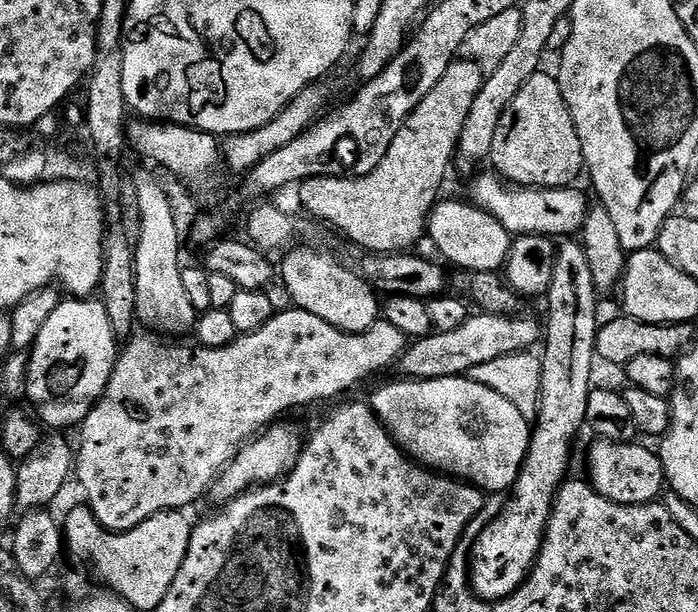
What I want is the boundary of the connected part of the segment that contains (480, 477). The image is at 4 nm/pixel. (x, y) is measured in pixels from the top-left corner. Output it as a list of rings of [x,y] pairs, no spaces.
[[[467,375],[437,380],[405,379],[400,383],[404,384],[374,393],[372,400],[370,399],[370,407],[380,423],[388,429],[389,436],[411,459],[429,470],[474,484],[488,494],[504,494],[511,489],[528,454],[533,425],[509,399],[502,398],[494,390],[470,380]]]

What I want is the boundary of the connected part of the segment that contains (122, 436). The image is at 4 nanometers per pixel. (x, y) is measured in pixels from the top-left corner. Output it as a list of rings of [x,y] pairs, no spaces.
[[[293,306],[289,312],[277,312],[266,326],[262,326],[253,332],[245,332],[237,335],[234,342],[225,348],[202,348],[191,346],[183,348],[180,342],[165,342],[156,334],[133,335],[127,341],[128,349],[121,351],[116,357],[116,365],[112,371],[110,382],[106,386],[103,396],[98,403],[90,410],[90,414],[79,425],[80,448],[74,452],[74,476],[80,479],[80,488],[84,491],[87,507],[92,510],[92,517],[98,521],[108,532],[125,532],[134,530],[146,518],[165,510],[188,510],[188,507],[207,493],[216,477],[227,468],[232,459],[240,452],[241,448],[249,440],[255,440],[263,433],[264,429],[277,423],[281,419],[283,412],[288,412],[291,408],[300,408],[303,404],[316,404],[319,400],[332,400],[335,396],[340,396],[343,392],[351,390],[355,384],[360,384],[371,372],[380,372],[383,368],[388,368],[397,363],[400,357],[408,349],[409,339],[402,334],[402,330],[397,330],[395,326],[390,326],[383,318],[376,319],[364,332],[343,332],[330,322],[322,322],[309,312],[303,312],[301,308]]]

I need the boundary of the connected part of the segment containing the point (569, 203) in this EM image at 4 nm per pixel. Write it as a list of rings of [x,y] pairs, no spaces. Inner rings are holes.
[[[495,174],[480,176],[472,184],[471,203],[490,213],[506,230],[516,236],[551,236],[572,238],[583,229],[590,201],[579,192],[579,187],[518,188],[509,186]]]

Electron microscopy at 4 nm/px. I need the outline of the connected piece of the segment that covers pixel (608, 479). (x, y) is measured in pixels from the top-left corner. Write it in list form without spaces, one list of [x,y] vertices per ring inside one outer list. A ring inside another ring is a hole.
[[[597,439],[596,445],[588,452],[588,472],[590,483],[598,494],[610,502],[619,504],[651,504],[660,491],[665,491],[666,481],[662,462],[655,451],[643,448],[640,442],[619,444]]]

